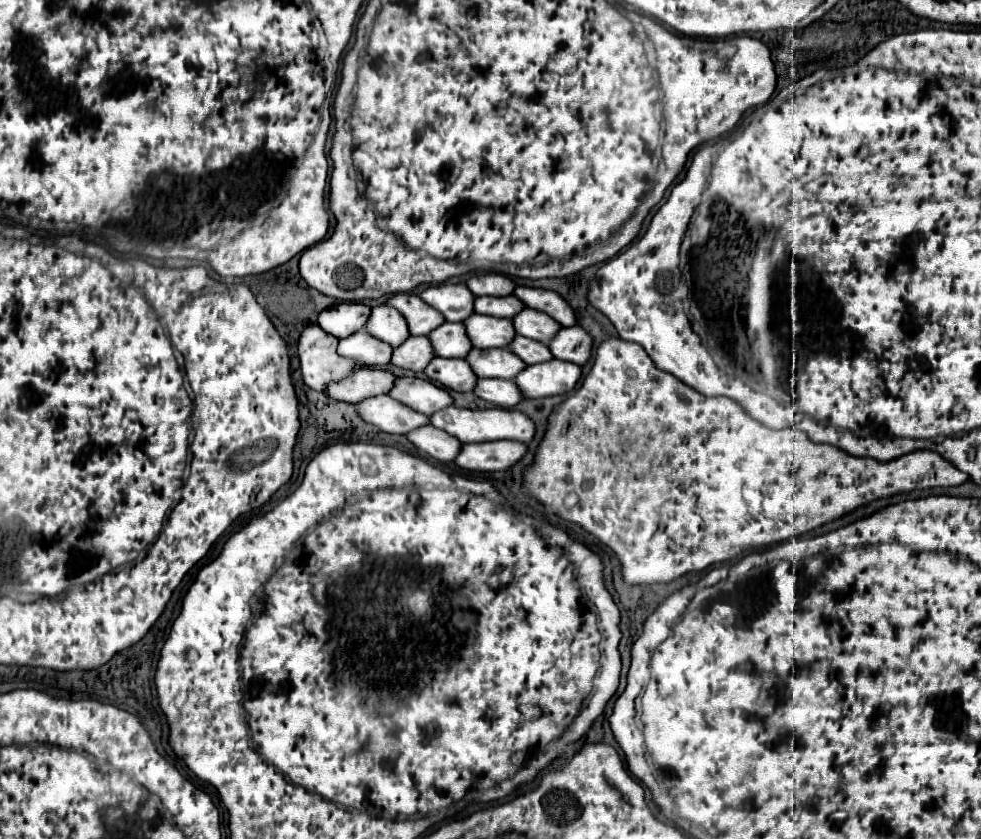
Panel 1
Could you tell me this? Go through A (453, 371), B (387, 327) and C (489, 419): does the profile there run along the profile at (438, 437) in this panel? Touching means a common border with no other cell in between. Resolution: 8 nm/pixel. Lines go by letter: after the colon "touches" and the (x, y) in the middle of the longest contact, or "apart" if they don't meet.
A: apart
B: apart
C: touches (445, 432)

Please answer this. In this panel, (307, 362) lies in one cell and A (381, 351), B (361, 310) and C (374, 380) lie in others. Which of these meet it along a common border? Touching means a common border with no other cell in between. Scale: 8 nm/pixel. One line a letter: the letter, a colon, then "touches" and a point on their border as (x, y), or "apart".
A: touches (344, 356)
B: touches (326, 331)
C: touches (338, 379)

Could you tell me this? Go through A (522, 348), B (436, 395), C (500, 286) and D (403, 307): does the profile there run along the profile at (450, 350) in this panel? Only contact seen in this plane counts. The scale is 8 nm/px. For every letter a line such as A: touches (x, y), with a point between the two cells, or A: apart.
A: apart
B: apart
C: apart
D: touches (436, 327)

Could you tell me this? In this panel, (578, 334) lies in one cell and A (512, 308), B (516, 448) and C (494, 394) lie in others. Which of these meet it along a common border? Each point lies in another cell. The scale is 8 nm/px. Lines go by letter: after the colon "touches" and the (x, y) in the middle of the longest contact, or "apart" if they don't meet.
A: apart
B: apart
C: apart

